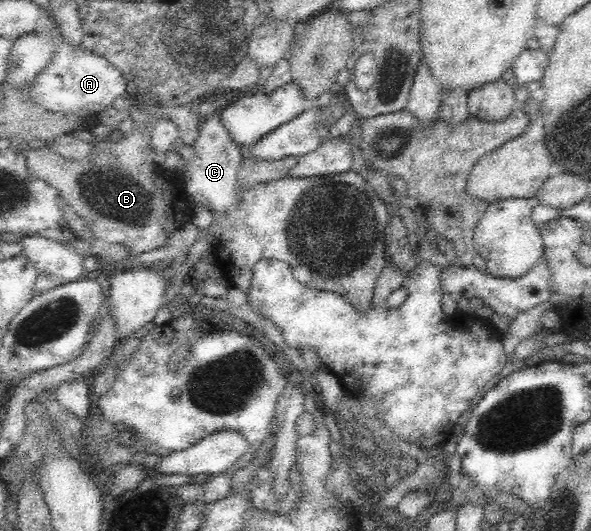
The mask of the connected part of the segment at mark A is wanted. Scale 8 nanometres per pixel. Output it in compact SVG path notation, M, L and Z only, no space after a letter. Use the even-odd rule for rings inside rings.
M63 37L56 38L57 50L49 63L35 80L32 80L32 100L42 109L56 113L84 113L97 116L114 100L126 96L124 74L113 67L105 58L89 52L80 46L74 46Z

